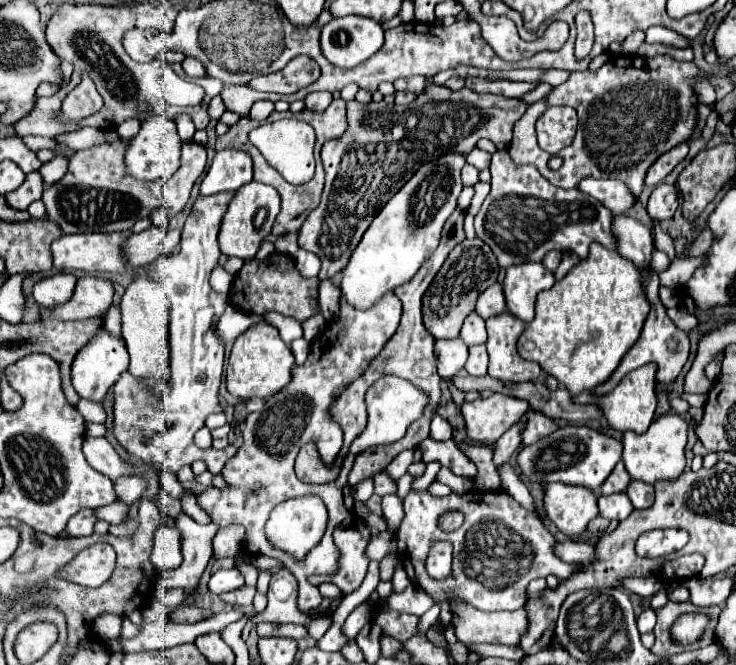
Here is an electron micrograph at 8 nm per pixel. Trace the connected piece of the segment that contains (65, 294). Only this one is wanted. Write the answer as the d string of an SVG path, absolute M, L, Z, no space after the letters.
M56 273L44 277L34 285L34 299L42 309L64 305L72 297L74 285L76 285L76 275L72 273Z

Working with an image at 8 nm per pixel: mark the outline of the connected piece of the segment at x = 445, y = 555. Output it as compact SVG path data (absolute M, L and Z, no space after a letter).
M434 541L426 559L426 571L432 579L444 579L450 575L452 565L452 543Z

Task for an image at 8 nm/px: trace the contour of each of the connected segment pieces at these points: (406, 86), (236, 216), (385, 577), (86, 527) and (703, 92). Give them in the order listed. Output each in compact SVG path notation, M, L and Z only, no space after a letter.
M414 75L408 79L396 79L394 87L396 87L396 91L412 91L412 93L420 95L426 89L426 79L422 75Z
M250 181L246 185L242 185L242 189L238 189L234 199L228 203L228 209L222 217L222 225L220 225L220 233L218 233L220 251L226 257L240 257L246 261L252 259L256 255L262 239L270 233L272 223L278 213L280 213L280 195L274 187L258 183L258 181Z
M396 551L390 553L390 555L386 555L384 561L380 561L380 579L382 579L382 581L392 581L394 563L396 563Z
M82 509L80 513L76 513L68 525L66 525L66 533L70 537L82 537L82 535L90 535L94 533L94 523L96 523L96 515L94 509Z
M696 83L694 85L694 91L698 93L700 101L702 103L708 103L708 105L716 105L716 93L714 93L714 87L710 83Z

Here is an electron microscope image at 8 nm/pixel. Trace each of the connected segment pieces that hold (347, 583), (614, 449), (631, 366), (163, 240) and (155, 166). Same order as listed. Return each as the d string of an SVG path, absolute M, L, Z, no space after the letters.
M352 515L338 525L334 541L340 549L340 573L336 575L310 575L308 581L314 586L331 582L344 593L352 593L364 581L370 559L366 557L366 547L370 543L370 529L364 519Z
M562 427L556 433L540 439L534 445L524 447L518 453L518 469L534 483L558 481L566 485L580 485L592 491L600 489L606 477L612 473L622 455L622 443L606 437L588 427Z
M648 273L646 279L644 279L644 289L646 289L646 295L648 295L648 301L650 301L650 313L648 313L648 319L644 323L644 331L640 333L640 339L632 345L632 349L624 355L624 361L618 365L616 373L612 373L612 377L608 381L604 381L602 385L598 385L596 389L592 389L590 393L594 397L602 397L602 395L608 395L624 375L628 375L630 371L642 367L642 365L648 365L648 363L656 363L656 383L664 383L664 385L670 385L674 383L674 379L680 375L684 363L688 361L688 355L690 355L690 341L688 341L688 335L684 331L680 331L672 321L670 317L666 315L666 309L658 297L658 275L656 273Z
M150 227L142 233L128 237L122 243L124 259L130 267L144 267L154 263L160 255L170 253L180 243L180 229L170 229L162 233L158 227Z
M148 117L138 135L126 141L126 153L124 153L124 165L126 173L138 181L166 181L170 179L176 169L180 167L180 147L182 139L176 133L176 123L170 117Z

